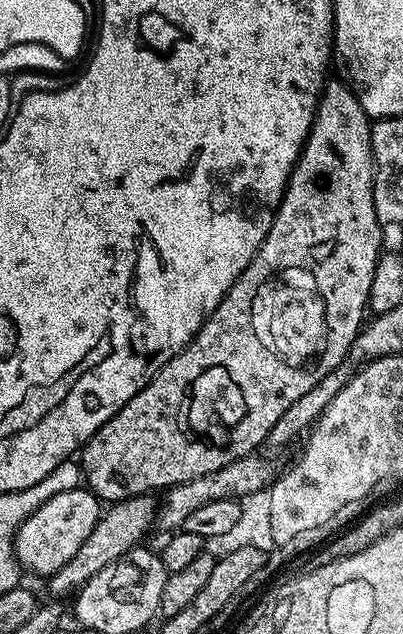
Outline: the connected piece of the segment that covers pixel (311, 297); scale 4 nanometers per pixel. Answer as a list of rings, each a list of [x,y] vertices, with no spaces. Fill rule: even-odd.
[[[329,80],[324,83],[322,101],[317,109],[316,119],[312,122],[312,131],[308,133],[304,150],[300,153],[300,159],[296,161],[295,169],[292,170],[288,187],[284,190],[284,199],[276,210],[270,232],[266,240],[262,240],[254,260],[250,260],[242,276],[238,276],[235,284],[228,289],[226,296],[218,304],[218,308],[202,324],[200,331],[193,336],[192,343],[182,352],[178,352],[178,356],[169,360],[148,381],[146,388],[139,390],[113,418],[106,420],[106,424],[102,424],[102,428],[98,428],[98,432],[94,432],[92,439],[85,442],[79,451],[78,461],[83,481],[87,489],[91,490],[97,498],[111,504],[139,494],[160,492],[167,487],[182,484],[186,480],[194,480],[194,476],[206,476],[206,472],[218,472],[218,468],[226,468],[226,464],[259,451],[259,446],[263,447],[267,443],[270,428],[278,424],[282,412],[286,412],[286,408],[290,408],[294,400],[306,396],[306,392],[310,392],[310,388],[314,388],[314,384],[318,384],[318,380],[322,380],[326,372],[338,368],[338,364],[342,364],[342,360],[348,357],[350,344],[360,333],[362,323],[365,321],[364,314],[366,315],[368,310],[368,297],[374,281],[376,262],[379,261],[382,253],[382,247],[380,247],[382,227],[374,212],[373,173],[372,122],[362,108],[362,104],[356,99],[356,91],[347,81]]]

